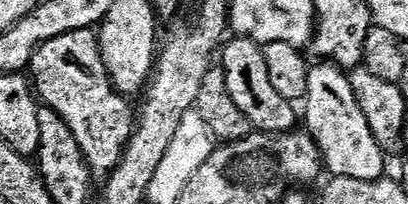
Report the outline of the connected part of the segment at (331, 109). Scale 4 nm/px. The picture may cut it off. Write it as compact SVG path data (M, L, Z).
M322 60L309 67L310 75L306 81L306 114L304 110L304 126L311 138L318 145L318 150L322 153L322 160L325 169L336 178L351 178L352 180L364 180L365 182L376 182L387 173L386 163L388 158L376 142L376 137L372 136L372 131L368 128L368 122L364 118L364 113L356 104L356 98L352 92L347 73L335 66L333 63Z

